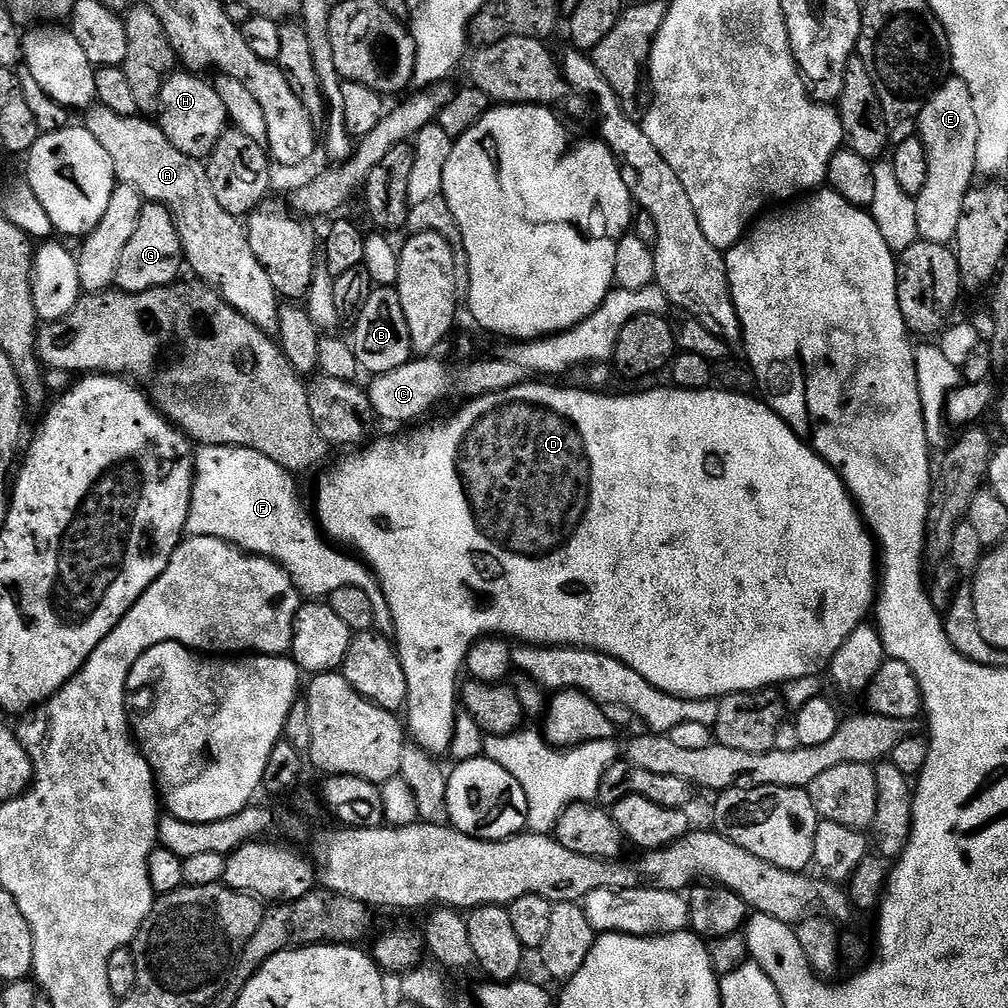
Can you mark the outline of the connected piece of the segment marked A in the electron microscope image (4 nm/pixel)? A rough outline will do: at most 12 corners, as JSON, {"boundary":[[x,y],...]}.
{"boundary":[[82,120],[117,181],[168,209],[187,267],[263,332],[281,301],[207,167],[159,123]]}

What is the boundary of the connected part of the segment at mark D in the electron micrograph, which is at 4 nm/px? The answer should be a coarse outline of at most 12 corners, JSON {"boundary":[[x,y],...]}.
{"boundary":[[525,382],[340,460],[406,732],[479,640],[804,680],[878,548],[763,399]]}

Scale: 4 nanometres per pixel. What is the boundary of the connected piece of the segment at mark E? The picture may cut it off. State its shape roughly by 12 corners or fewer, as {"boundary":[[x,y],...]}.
{"boundary":[[948,78],[922,110],[918,234],[956,239],[978,176],[978,118]]}

